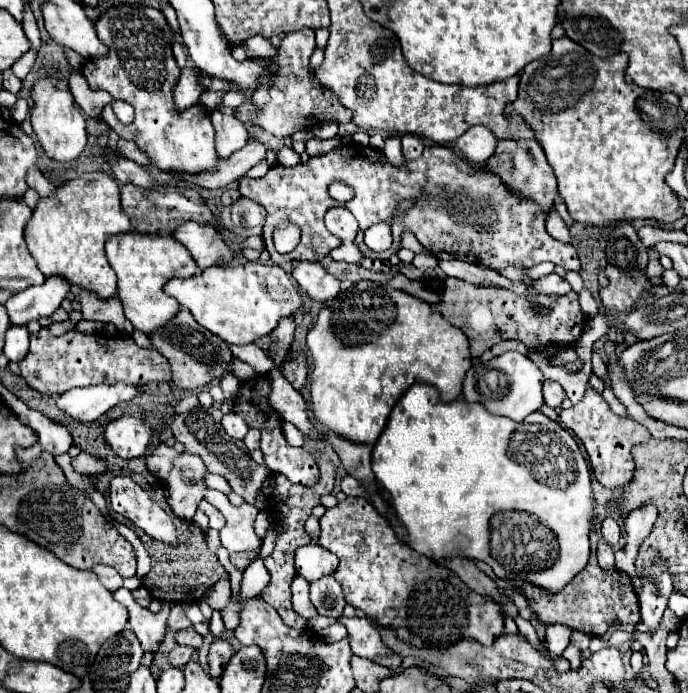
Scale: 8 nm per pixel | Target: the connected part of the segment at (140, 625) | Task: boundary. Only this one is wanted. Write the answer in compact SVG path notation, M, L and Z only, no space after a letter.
M126 587L112 591L112 595L114 595L116 601L120 601L122 605L128 607L128 611L130 611L130 621L128 623L130 623L132 631L136 633L136 637L140 639L142 649L144 651L158 651L158 647L164 639L164 633L166 633L166 619L170 615L172 605L162 603L160 613L156 615L156 613L140 607L136 603L136 599L132 597L132 591L128 591Z

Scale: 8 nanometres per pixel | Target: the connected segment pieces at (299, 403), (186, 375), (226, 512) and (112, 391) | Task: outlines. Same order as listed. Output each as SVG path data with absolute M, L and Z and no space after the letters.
M274 367L274 369L268 373L268 381L270 381L270 395L268 395L270 407L272 407L284 421L290 421L292 425L296 425L304 435L308 435L308 437L318 437L314 425L308 421L306 401L304 401L302 395L286 381L286 377L282 375L282 371L280 371L278 367Z
M180 307L178 315L166 323L160 331L156 331L152 337L152 345L168 359L172 367L172 383L180 389L188 391L200 391L220 381L224 373L232 373L230 365L234 361L234 355L230 353L230 347L226 341L204 329L196 323L192 313L184 307Z
M206 489L206 497L208 503L212 503L224 517L226 517L226 527L220 531L220 541L222 547L228 553L234 551L256 551L260 547L260 537L256 537L254 533L254 519L258 515L258 507L244 503L242 507L234 507L228 497L220 491L214 489Z
M94 385L94 387L76 387L62 393L56 399L56 407L72 417L74 421L88 423L104 415L110 407L130 401L138 393L136 385Z

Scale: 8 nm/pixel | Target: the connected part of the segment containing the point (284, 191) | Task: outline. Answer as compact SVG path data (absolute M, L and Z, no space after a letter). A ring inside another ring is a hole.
M350 143L326 155L312 157L308 163L298 163L296 167L276 165L262 179L242 177L240 193L264 205L268 221L264 223L262 239L276 265L282 265L290 259L322 261L332 249L342 243L324 227L324 213L330 207L346 207L352 211L352 215L356 215L356 221L360 223L356 245L366 257L370 257L370 249L362 241L364 231L374 223L392 221L394 209L402 199L416 199L416 205L412 209L392 221L392 247L384 253L374 253L376 257L388 259L390 255L398 253L400 233L404 229L410 229L426 251L444 259L480 263L488 269L502 269L514 263L532 267L542 261L552 261L554 265L572 271L580 269L580 259L574 245L560 243L546 233L544 213L538 209L538 205L514 197L498 179L498 175L480 173L480 169L468 165L454 151L436 143L428 143L424 153L418 159L408 161L402 169L392 167L380 151L362 145L356 147L354 143ZM334 181L342 181L354 189L352 203L340 203L330 197L328 185ZM282 221L290 221L302 231L298 247L288 255L278 253L272 241L272 233Z

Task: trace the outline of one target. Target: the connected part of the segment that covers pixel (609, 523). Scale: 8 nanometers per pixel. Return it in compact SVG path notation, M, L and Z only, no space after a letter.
M607 517L602 521L602 525L600 525L600 533L602 533L604 541L606 541L606 543L610 543L610 545L616 545L621 537L620 526L611 517Z

